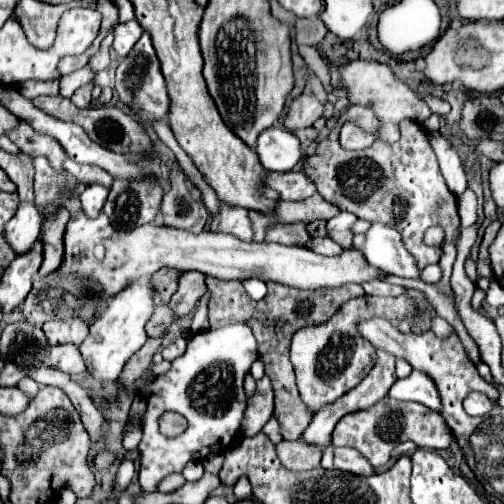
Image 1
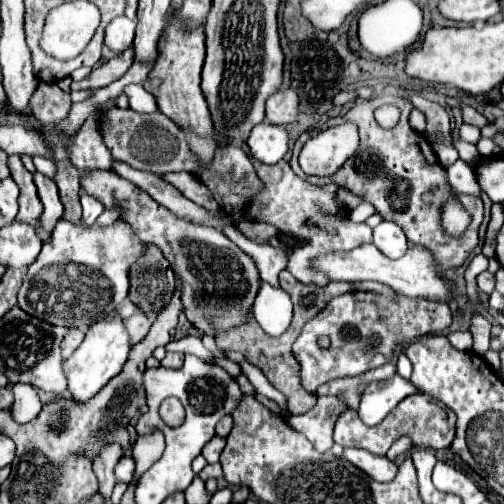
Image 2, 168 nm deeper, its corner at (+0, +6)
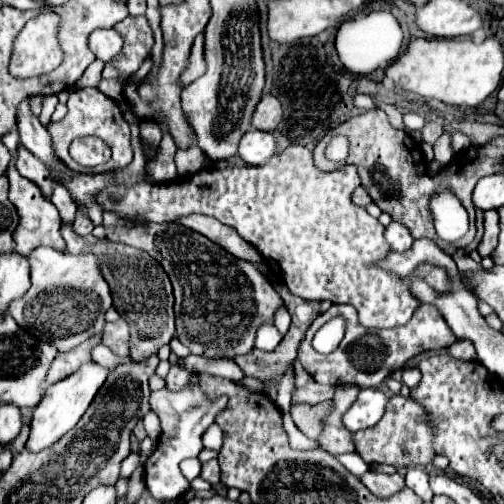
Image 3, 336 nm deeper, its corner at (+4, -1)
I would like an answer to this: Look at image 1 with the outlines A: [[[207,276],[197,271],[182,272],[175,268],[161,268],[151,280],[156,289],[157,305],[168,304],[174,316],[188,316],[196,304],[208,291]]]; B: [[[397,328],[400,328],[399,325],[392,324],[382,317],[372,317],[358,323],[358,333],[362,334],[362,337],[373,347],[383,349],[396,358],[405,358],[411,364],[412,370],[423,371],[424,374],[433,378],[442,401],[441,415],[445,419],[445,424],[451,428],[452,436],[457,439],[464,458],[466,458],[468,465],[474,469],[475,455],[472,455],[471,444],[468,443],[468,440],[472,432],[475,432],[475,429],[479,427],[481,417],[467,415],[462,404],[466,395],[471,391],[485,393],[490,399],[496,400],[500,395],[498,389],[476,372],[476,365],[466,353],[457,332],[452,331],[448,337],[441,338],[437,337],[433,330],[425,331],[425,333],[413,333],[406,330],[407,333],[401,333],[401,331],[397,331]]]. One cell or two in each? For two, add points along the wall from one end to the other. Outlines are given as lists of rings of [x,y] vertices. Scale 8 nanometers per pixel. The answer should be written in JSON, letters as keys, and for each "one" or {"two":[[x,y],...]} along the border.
{"A":{"two":[[182,272],[176,290],[169,298],[168,303]]},"B":"one"}

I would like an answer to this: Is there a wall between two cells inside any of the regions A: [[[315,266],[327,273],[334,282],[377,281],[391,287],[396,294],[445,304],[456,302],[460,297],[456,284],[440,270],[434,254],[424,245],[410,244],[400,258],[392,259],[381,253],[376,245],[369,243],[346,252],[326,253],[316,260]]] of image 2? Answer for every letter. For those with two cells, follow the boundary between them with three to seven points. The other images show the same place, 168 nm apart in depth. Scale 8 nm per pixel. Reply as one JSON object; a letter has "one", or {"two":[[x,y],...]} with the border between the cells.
{"A":"one"}

